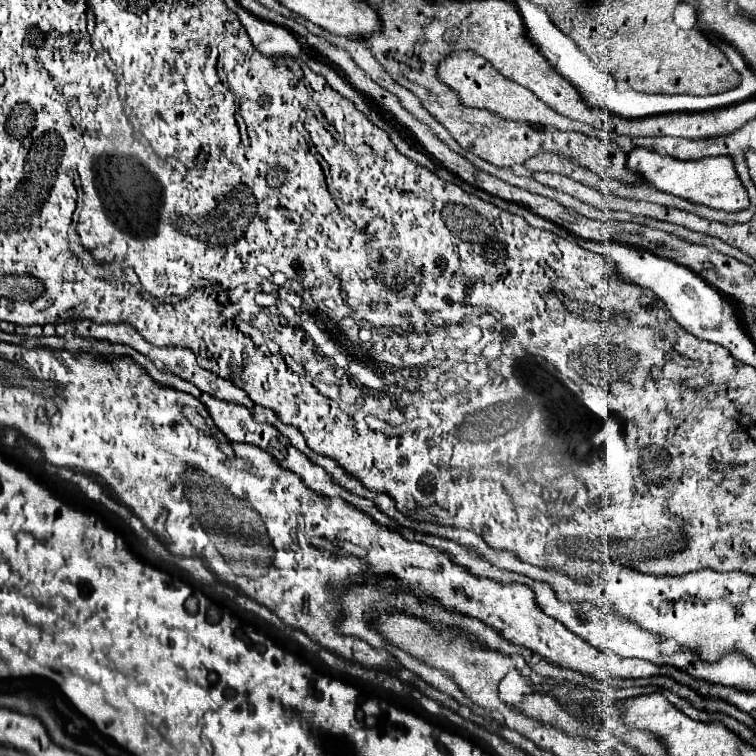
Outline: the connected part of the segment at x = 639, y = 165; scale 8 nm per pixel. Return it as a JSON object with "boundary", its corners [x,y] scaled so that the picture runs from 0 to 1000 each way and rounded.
{"boundary":[[[841,194],[839,200],[831,202],[828,221],[833,226],[847,229],[868,250],[902,261],[902,263],[910,263],[915,269],[926,269],[926,271],[952,276],[952,279],[966,279],[966,282],[984,279],[992,274],[989,255],[987,255],[981,239],[976,239],[976,229],[974,229],[971,213],[966,208],[934,208],[934,210],[923,210],[923,213],[897,213],[884,205],[870,205],[865,200]]]}

